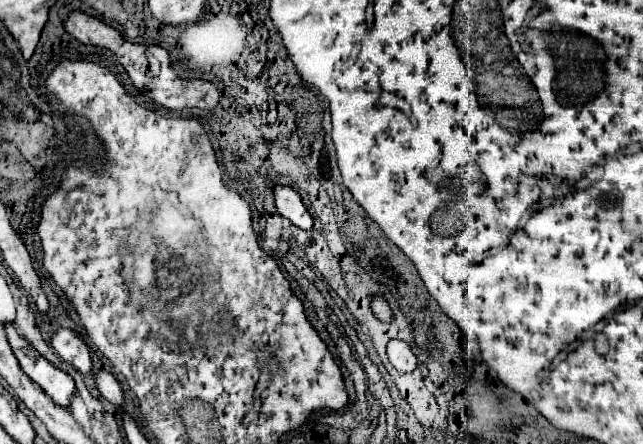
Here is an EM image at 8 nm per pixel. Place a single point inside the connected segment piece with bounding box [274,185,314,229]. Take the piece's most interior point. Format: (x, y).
(289, 204)

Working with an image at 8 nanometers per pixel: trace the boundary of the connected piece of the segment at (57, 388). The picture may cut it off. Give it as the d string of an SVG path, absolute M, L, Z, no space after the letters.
M6 323L6 335L8 335L8 343L14 351L14 355L20 361L22 371L34 379L34 383L38 383L52 399L54 403L66 407L68 405L68 397L74 391L74 379L60 371L56 365L52 365L50 361L46 361L46 357L42 357L18 331L12 323Z

